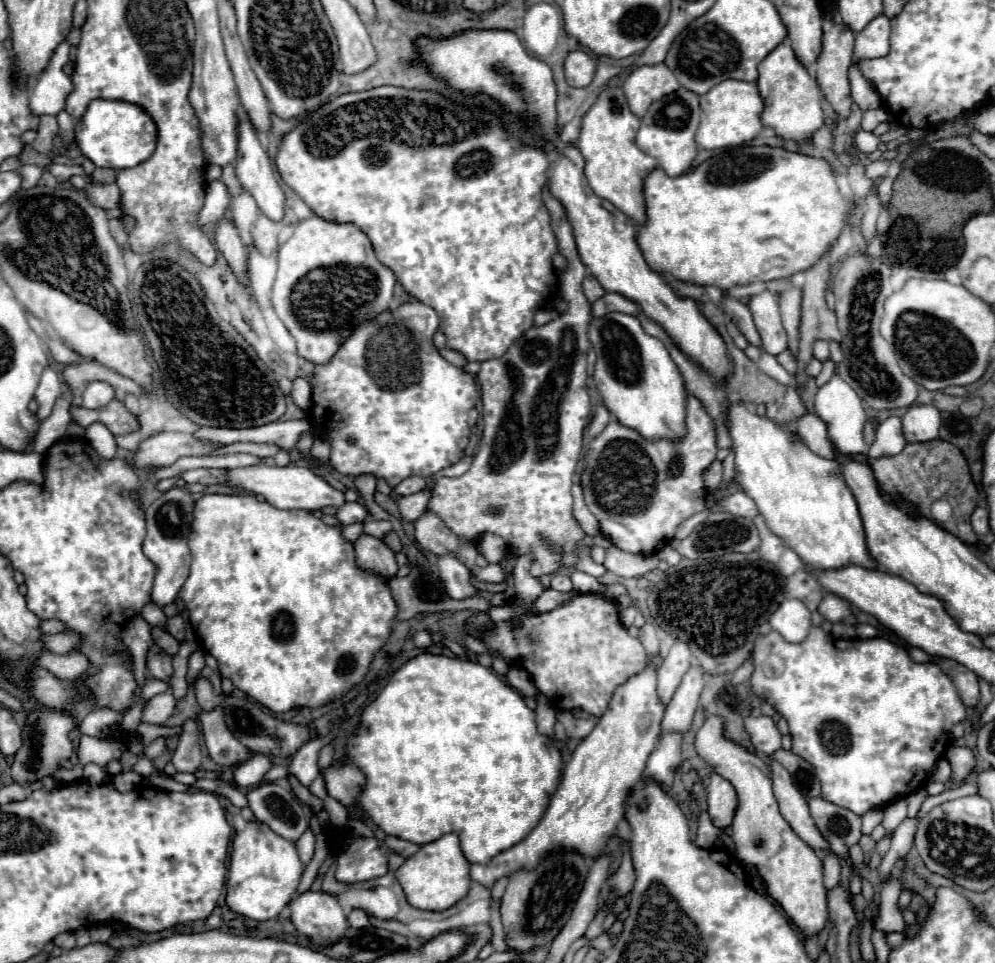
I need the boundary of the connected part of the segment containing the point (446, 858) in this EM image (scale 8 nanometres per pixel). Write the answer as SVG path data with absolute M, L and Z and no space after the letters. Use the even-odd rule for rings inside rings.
M445 834L439 840L421 846L417 854L409 856L403 862L403 866L397 870L397 880L403 886L403 890L407 894L407 902L413 908L441 912L441 910L455 906L469 892L469 886L471 886L469 866L471 864L465 860L465 856L461 852L459 836Z

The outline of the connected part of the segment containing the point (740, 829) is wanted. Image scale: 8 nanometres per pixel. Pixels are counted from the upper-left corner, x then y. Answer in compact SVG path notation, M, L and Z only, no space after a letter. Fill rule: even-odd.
M717 716L705 720L695 740L697 754L709 760L717 774L727 778L737 790L739 804L731 824L731 836L737 844L737 858L743 864L753 864L765 880L767 894L781 904L785 914L799 926L805 936L815 936L823 930L827 914L827 888L823 886L823 862L785 822L773 796L769 766L747 752L733 740L723 736L723 722Z

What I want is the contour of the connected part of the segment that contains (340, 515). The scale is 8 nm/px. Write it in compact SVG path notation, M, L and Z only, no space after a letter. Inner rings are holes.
M345 502L341 508L337 508L337 520L341 524L353 524L353 522L363 522L369 518L369 512L365 506L357 502Z

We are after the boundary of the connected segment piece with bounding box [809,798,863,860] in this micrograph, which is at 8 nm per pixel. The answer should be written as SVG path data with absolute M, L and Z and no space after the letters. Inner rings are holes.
M823 798L809 800L811 816L817 828L831 844L831 852L843 860L849 860L849 848L861 840L861 816L847 808L835 806Z

